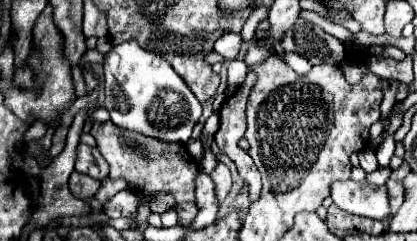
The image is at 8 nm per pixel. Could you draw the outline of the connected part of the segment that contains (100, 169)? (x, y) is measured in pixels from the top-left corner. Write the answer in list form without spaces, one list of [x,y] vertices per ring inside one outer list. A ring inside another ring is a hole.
[[[80,143],[78,145],[78,157],[76,157],[76,171],[102,181],[108,177],[108,163],[96,147]]]

